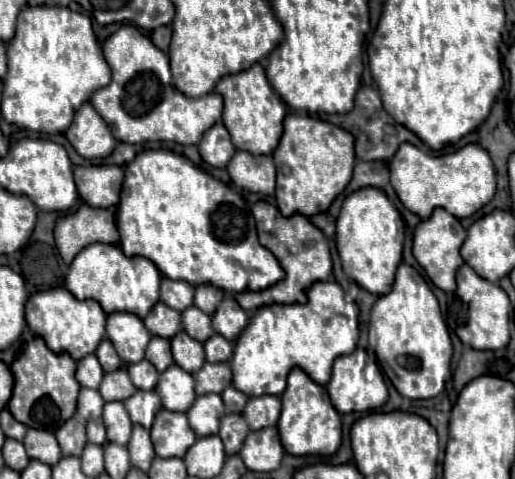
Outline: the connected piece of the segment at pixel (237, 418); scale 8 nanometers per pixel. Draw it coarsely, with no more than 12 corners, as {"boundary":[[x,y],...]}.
{"boundary":[[224,415],[218,435],[228,457],[240,451],[250,427],[242,415]]}

